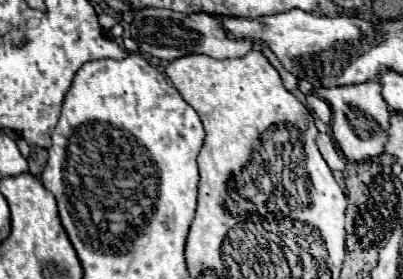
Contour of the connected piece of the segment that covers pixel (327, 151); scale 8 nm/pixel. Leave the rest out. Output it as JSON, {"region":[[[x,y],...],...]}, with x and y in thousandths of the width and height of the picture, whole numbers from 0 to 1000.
{"region":[[[789,477],[789,491],[784,491],[784,520],[789,520],[799,563],[809,570],[814,599],[819,599],[824,613],[854,613],[854,599],[859,599],[854,556],[844,548],[844,534],[834,527],[829,498],[824,498],[814,477]]]}

